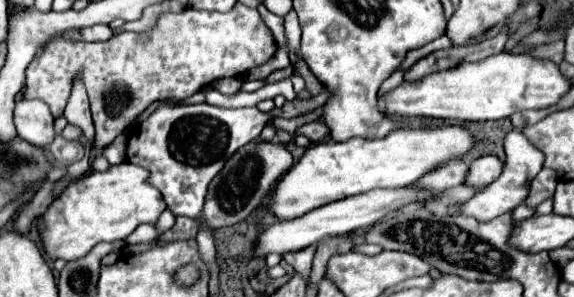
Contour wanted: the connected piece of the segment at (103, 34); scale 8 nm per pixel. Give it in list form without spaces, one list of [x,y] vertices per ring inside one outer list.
[[[96,25],[96,27],[86,27],[84,31],[66,31],[64,35],[58,37],[66,37],[72,41],[104,41],[110,39],[114,35],[114,31],[110,31],[108,25]]]

